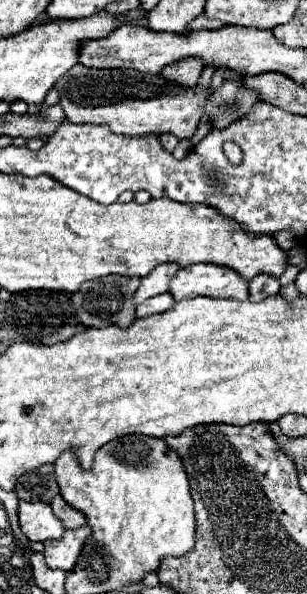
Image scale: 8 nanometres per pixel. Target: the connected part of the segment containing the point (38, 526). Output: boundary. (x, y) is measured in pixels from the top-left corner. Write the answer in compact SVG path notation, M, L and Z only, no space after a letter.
M19 503L19 525L29 541L47 541L63 535L61 521L47 503Z

